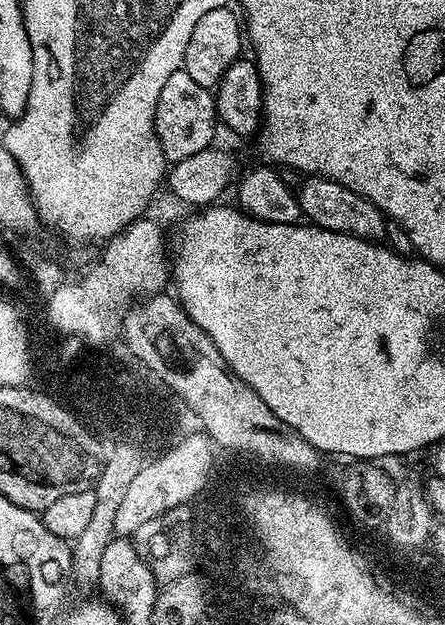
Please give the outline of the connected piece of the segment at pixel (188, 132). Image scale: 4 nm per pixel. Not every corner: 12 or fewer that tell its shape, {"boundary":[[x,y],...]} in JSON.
{"boundary":[[183,68],[161,87],[155,138],[174,163],[212,148],[214,92]]}

